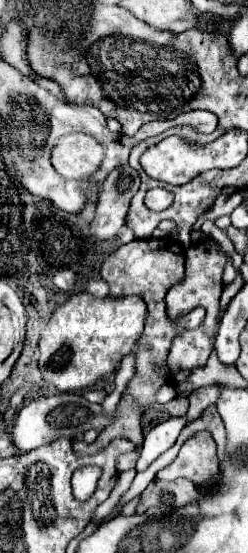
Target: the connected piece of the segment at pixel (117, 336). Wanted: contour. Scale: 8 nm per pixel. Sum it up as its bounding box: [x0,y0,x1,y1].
[38,291,146,393]

